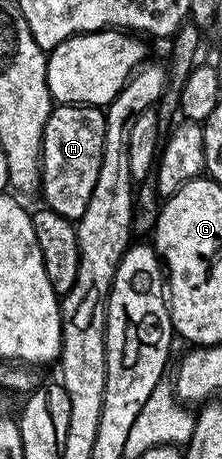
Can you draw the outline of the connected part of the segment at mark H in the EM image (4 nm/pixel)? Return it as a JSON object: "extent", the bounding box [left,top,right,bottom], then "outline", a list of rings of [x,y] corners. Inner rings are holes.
{"extent":[42,105,106,223],"outline":[[[58,105],[51,108],[50,118],[44,127],[42,140],[42,188],[45,208],[56,211],[56,215],[66,217],[77,223],[92,199],[92,187],[96,187],[96,175],[100,175],[100,163],[104,151],[104,131],[106,130],[105,112],[97,105]]]}

